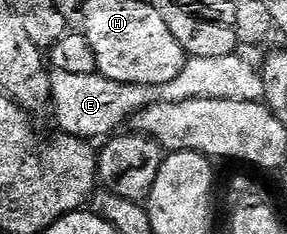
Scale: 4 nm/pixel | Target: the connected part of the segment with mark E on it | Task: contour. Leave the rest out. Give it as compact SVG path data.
M238 53L229 56L220 56L210 60L200 58L187 58L183 64L183 70L173 80L161 87L138 86L137 84L121 84L117 80L109 80L97 72L94 74L78 74L77 72L54 71L51 75L51 104L50 109L55 110L55 118L59 121L58 129L64 134L84 140L106 139L114 135L120 129L119 125L126 123L137 112L141 112L154 102L180 102L181 100L193 100L194 98L220 98L221 100L241 100L242 102L258 102L263 97L263 76L258 69L255 70L239 58Z

